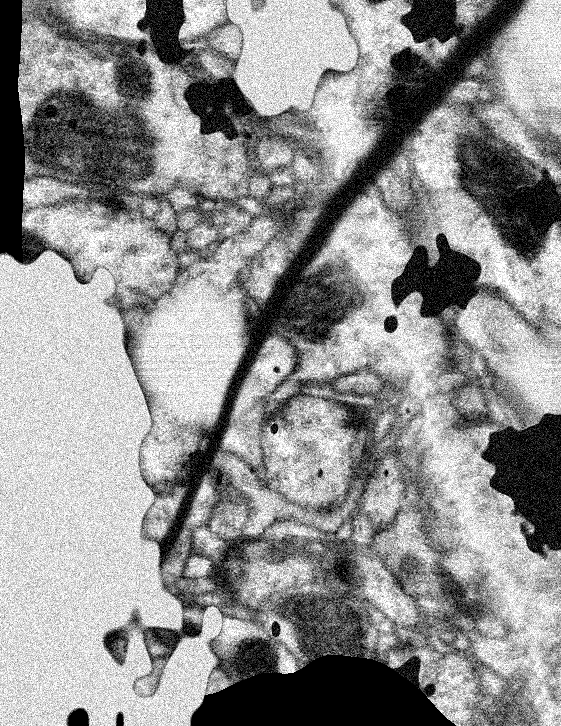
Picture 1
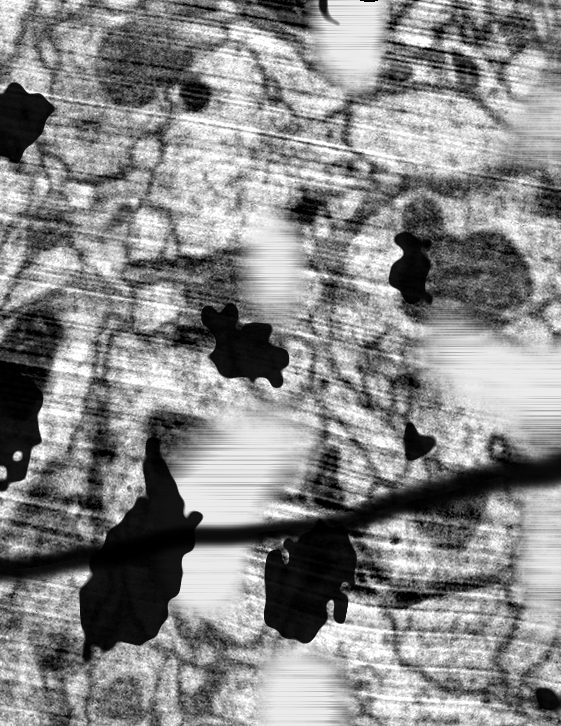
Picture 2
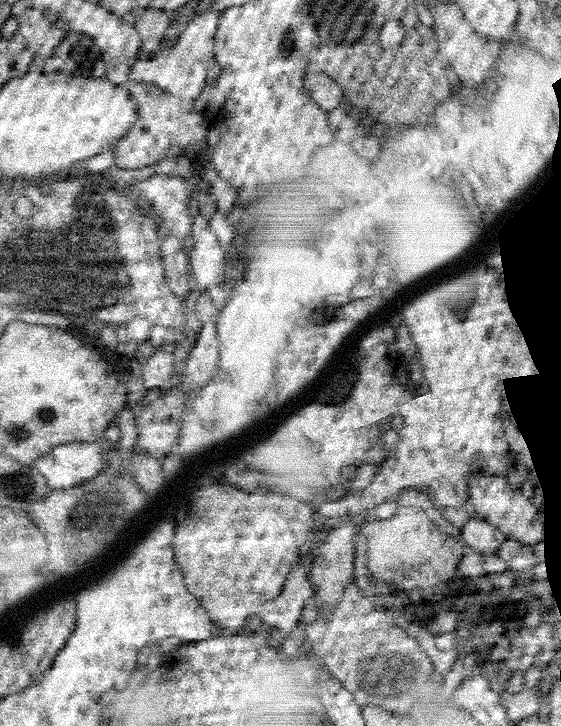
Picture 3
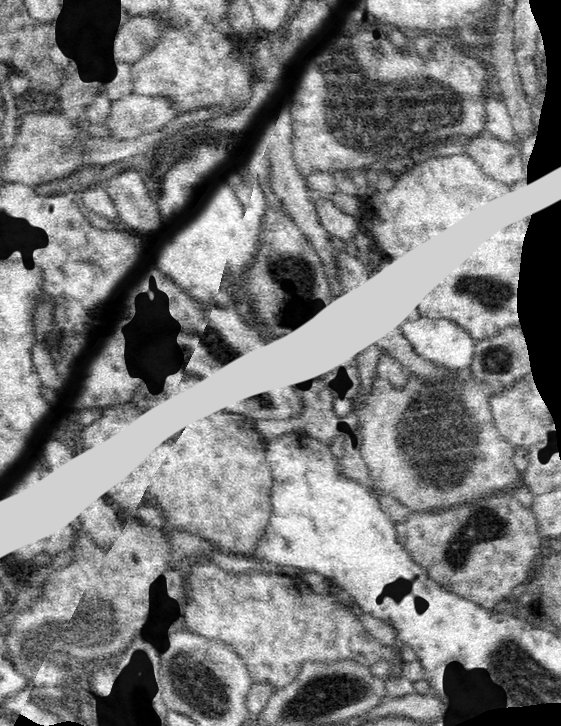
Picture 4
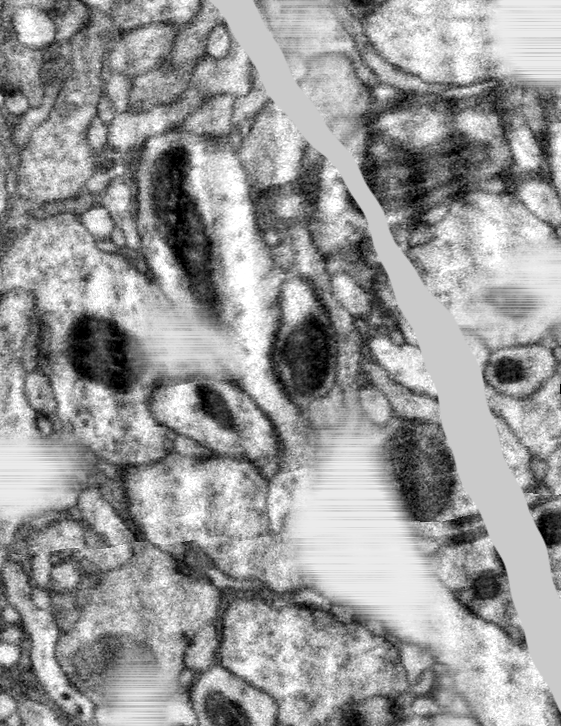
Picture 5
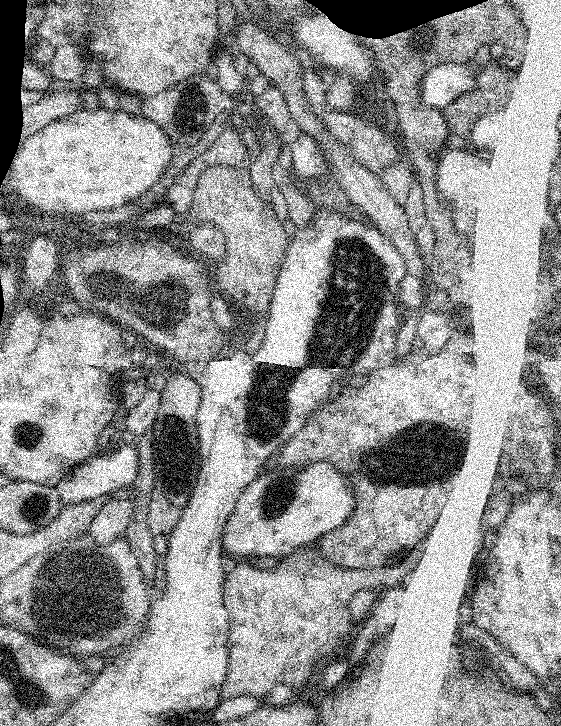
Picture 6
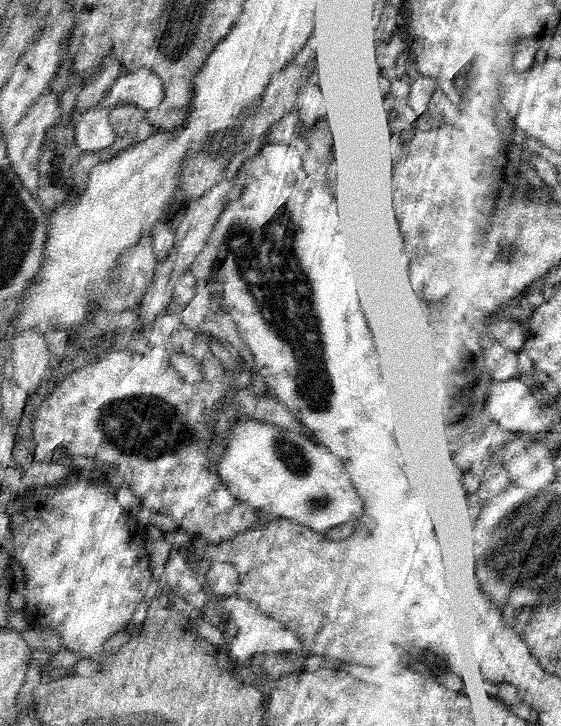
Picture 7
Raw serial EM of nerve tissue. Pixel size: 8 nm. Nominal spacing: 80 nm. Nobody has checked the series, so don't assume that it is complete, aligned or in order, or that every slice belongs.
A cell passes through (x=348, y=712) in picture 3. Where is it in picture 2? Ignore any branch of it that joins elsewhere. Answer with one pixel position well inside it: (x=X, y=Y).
(x=167, y=706)

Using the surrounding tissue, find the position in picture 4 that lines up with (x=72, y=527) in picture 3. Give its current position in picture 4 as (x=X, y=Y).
(x=465, y=402)

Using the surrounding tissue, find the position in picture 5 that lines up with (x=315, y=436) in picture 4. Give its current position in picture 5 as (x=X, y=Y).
(x=300, y=475)

